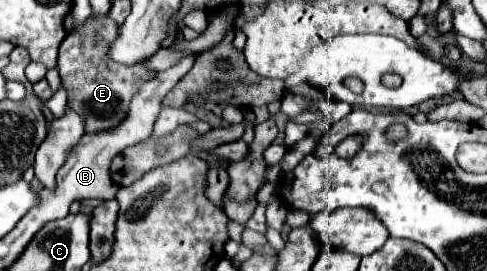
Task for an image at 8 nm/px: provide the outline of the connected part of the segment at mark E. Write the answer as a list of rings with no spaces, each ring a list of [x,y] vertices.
[[[90,16],[76,32],[70,32],[58,52],[58,72],[64,90],[68,92],[70,108],[84,116],[84,130],[86,134],[96,134],[118,126],[130,108],[130,100],[140,92],[140,86],[148,82],[156,72],[146,68],[146,60],[136,62],[134,66],[124,66],[108,58],[110,44],[118,36],[118,24],[104,16]]]

